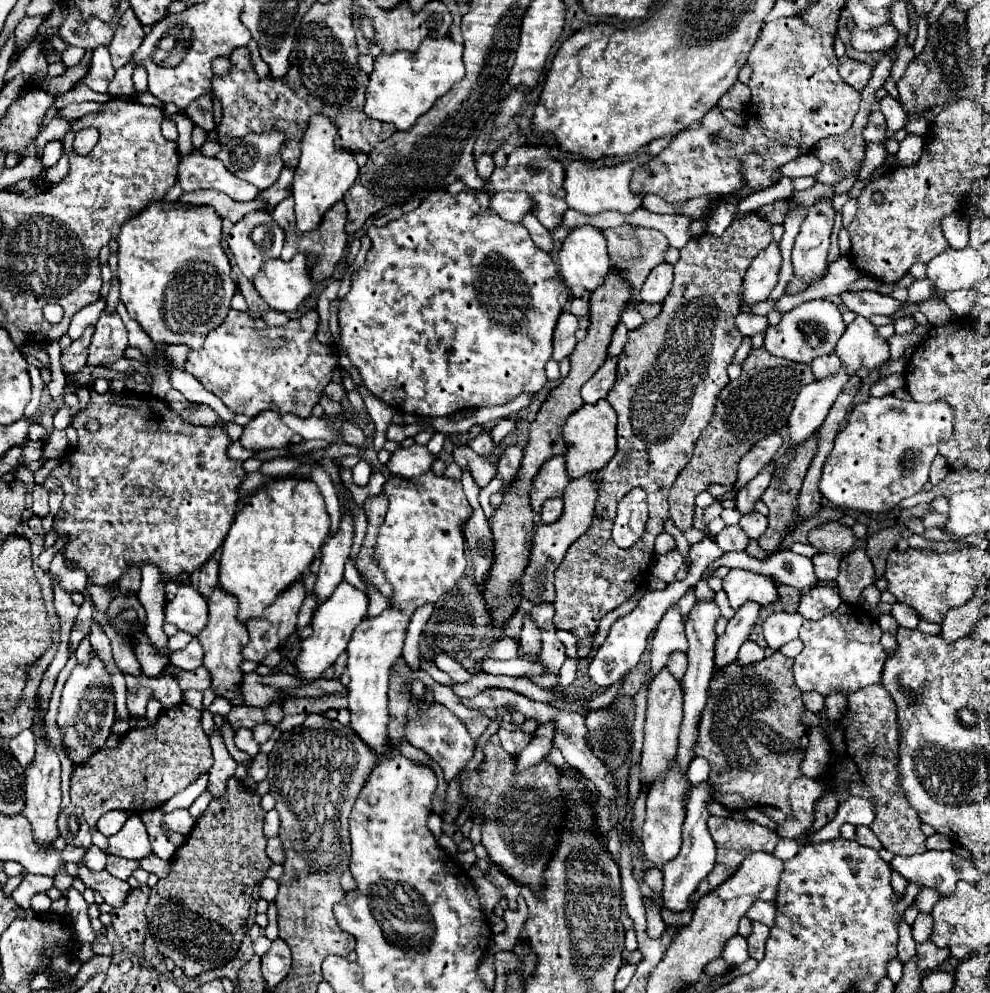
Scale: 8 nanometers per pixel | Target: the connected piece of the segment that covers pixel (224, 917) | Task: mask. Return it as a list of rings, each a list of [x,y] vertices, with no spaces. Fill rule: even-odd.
[[[232,776],[226,794],[208,804],[186,842],[176,850],[170,874],[150,890],[146,906],[150,934],[156,948],[172,958],[186,976],[224,966],[246,936],[252,890],[272,866],[262,832],[264,814],[260,796]]]

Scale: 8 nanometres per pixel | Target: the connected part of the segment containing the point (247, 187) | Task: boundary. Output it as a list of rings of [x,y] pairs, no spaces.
[[[194,148],[182,158],[178,170],[178,184],[184,192],[212,188],[239,202],[252,201],[258,196],[256,186],[240,180],[238,176],[232,176],[232,172],[228,172],[228,168],[220,164],[220,160],[204,156],[200,148]]]

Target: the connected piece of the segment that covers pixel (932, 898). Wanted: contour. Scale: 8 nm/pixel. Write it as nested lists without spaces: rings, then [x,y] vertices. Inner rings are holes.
[[[922,888],[922,892],[916,896],[918,910],[924,912],[930,912],[938,900],[940,900],[940,892],[936,888]]]

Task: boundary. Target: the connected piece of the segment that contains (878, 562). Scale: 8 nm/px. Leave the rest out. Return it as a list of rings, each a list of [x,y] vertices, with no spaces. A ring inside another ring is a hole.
[[[930,502],[926,504],[918,504],[910,510],[902,510],[900,512],[900,518],[896,522],[896,526],[892,528],[884,528],[876,534],[872,534],[868,540],[866,540],[866,552],[874,564],[874,570],[876,570],[876,578],[880,578],[884,574],[884,568],[886,568],[886,558],[888,558],[888,552],[896,548],[896,542],[902,538],[902,532],[908,530],[908,522],[914,520],[914,518],[924,518],[926,514],[930,514],[934,508]]]

